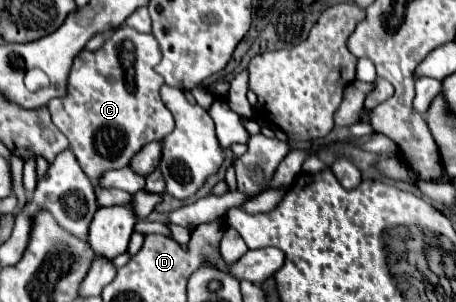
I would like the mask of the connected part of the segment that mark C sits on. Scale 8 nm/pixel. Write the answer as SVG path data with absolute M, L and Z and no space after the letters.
M118 27L106 39L106 43L98 51L82 49L72 63L66 95L52 99L48 109L52 113L52 123L68 137L70 149L80 163L82 171L92 179L100 179L110 169L122 169L130 163L130 159L150 141L164 139L174 129L172 113L164 107L160 99L160 87L164 85L162 75L154 71L158 65L158 43L154 43L152 35L138 33L134 29Z

